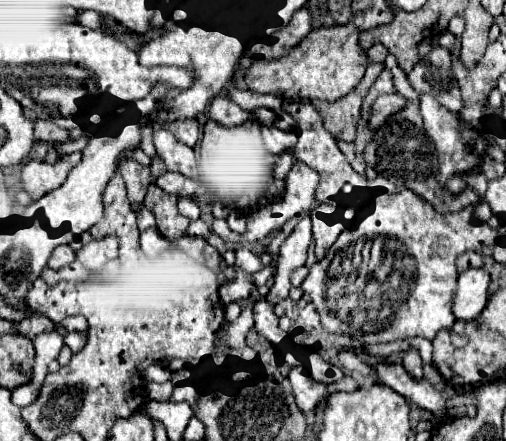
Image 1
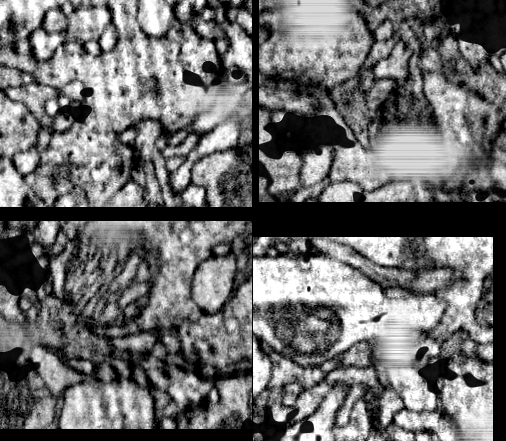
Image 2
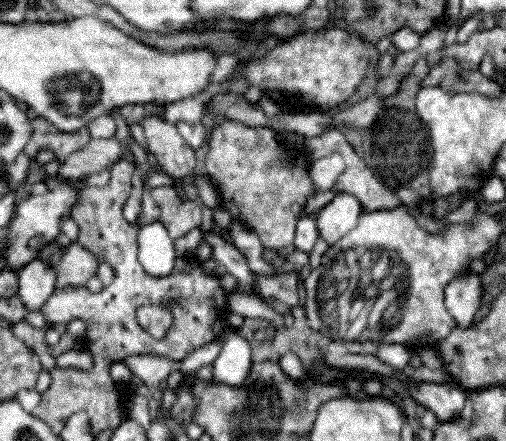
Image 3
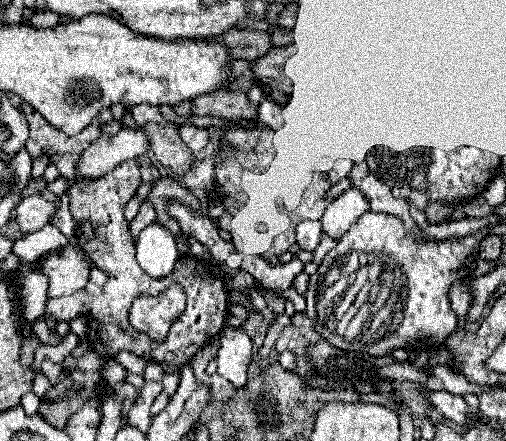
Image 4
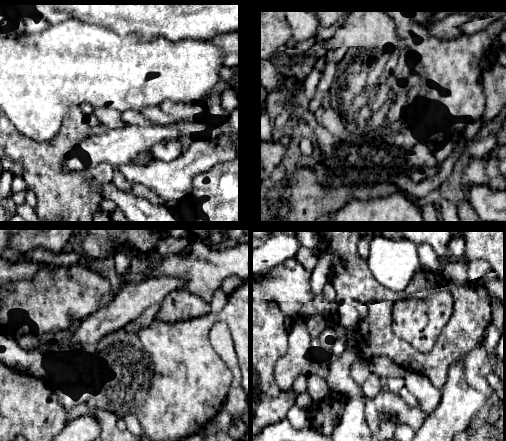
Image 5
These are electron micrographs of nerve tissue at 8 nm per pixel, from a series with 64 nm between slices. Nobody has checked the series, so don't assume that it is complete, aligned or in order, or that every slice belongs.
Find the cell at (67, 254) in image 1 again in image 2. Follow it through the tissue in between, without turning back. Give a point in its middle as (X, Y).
(55, 21)

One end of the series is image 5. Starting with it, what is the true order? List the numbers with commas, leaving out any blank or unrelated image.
5, 4, 3, 2, 1

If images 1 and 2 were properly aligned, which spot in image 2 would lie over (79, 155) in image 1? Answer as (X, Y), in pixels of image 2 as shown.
(318, 392)

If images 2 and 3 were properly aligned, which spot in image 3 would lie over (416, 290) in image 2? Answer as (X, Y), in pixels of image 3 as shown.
(177, 53)

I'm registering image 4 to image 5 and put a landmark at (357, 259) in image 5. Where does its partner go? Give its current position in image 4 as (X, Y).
(123, 246)

